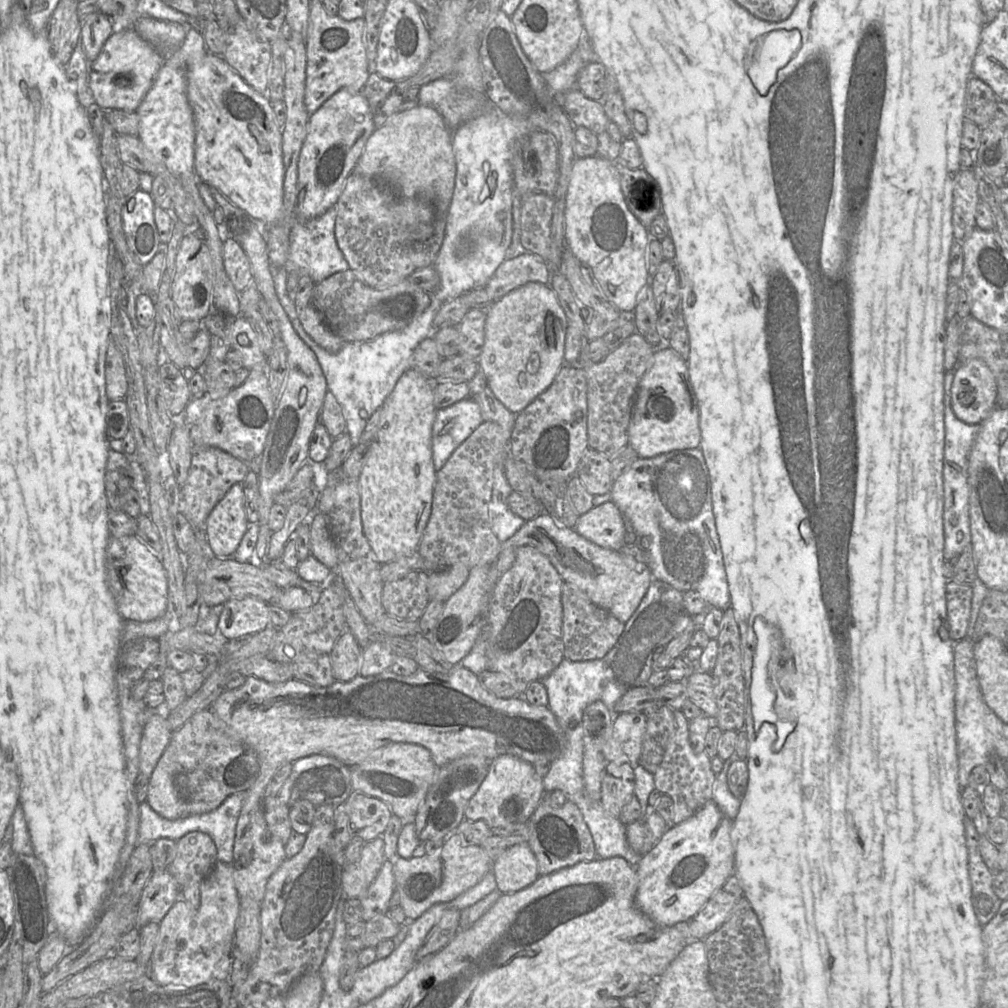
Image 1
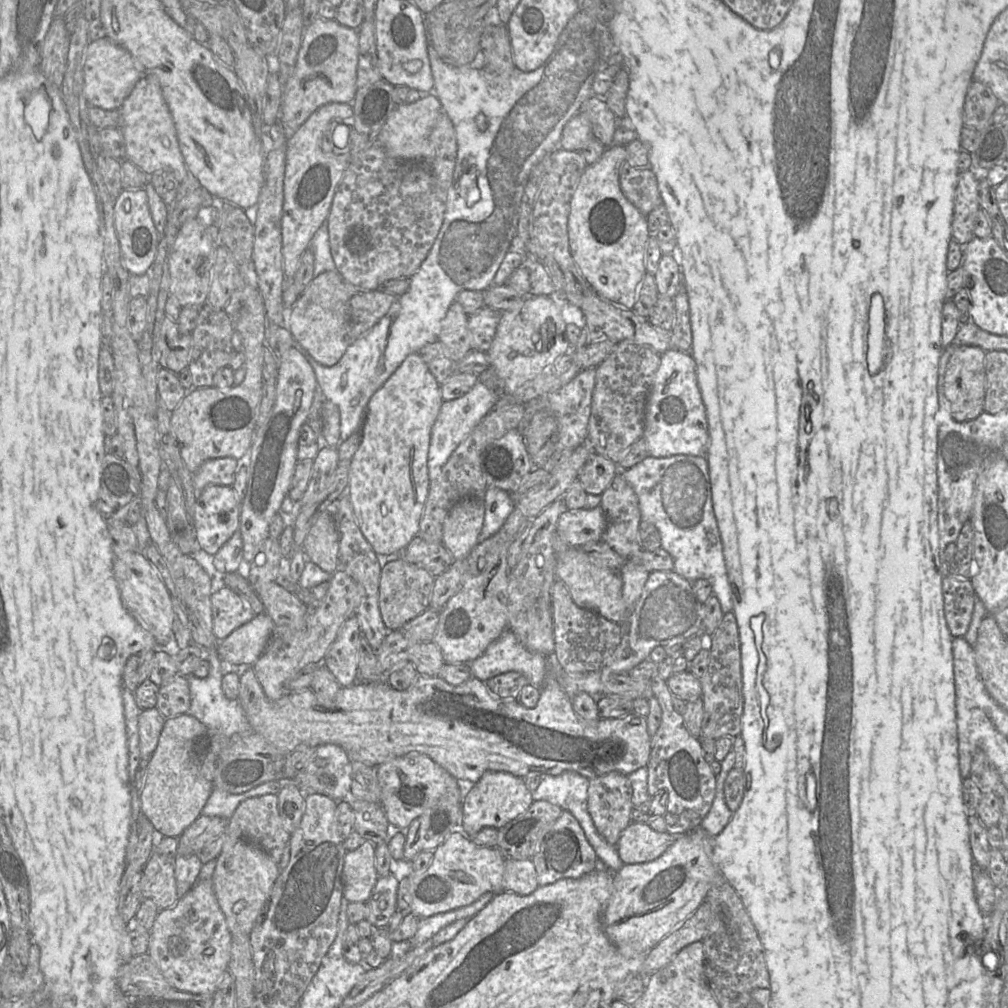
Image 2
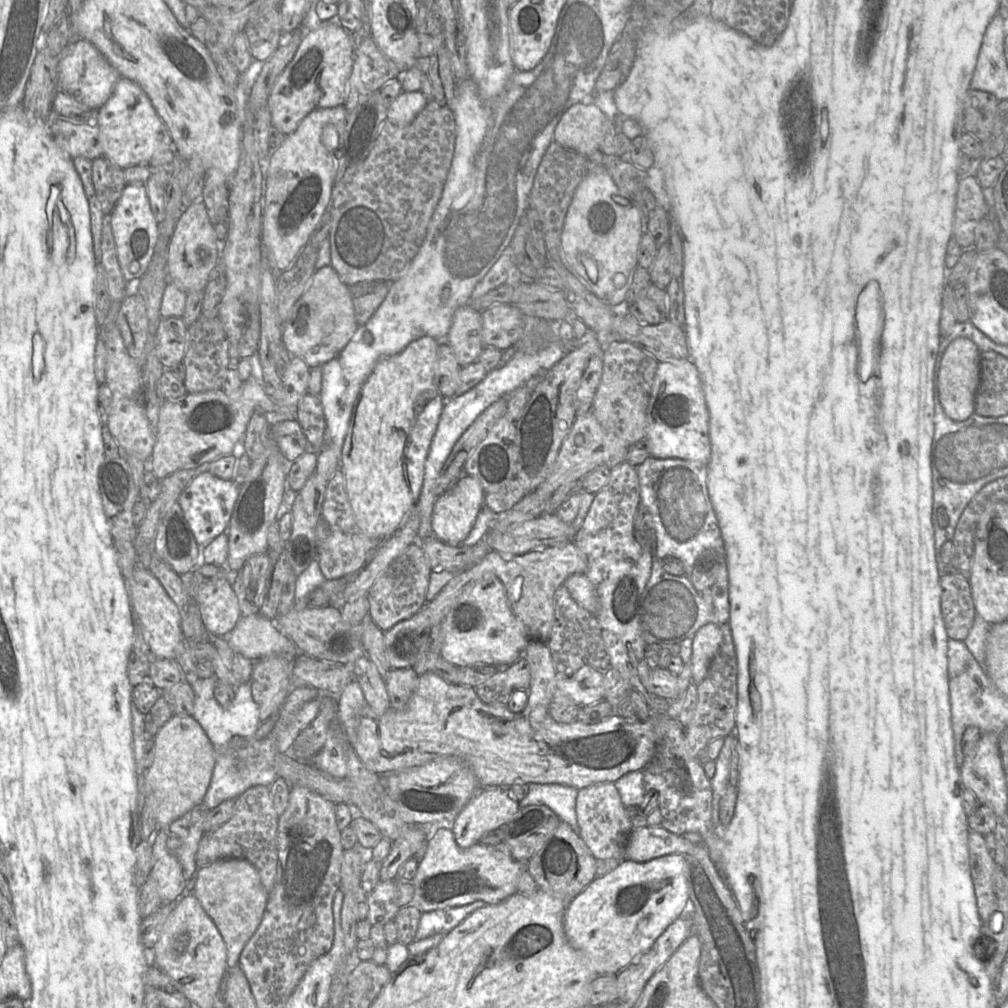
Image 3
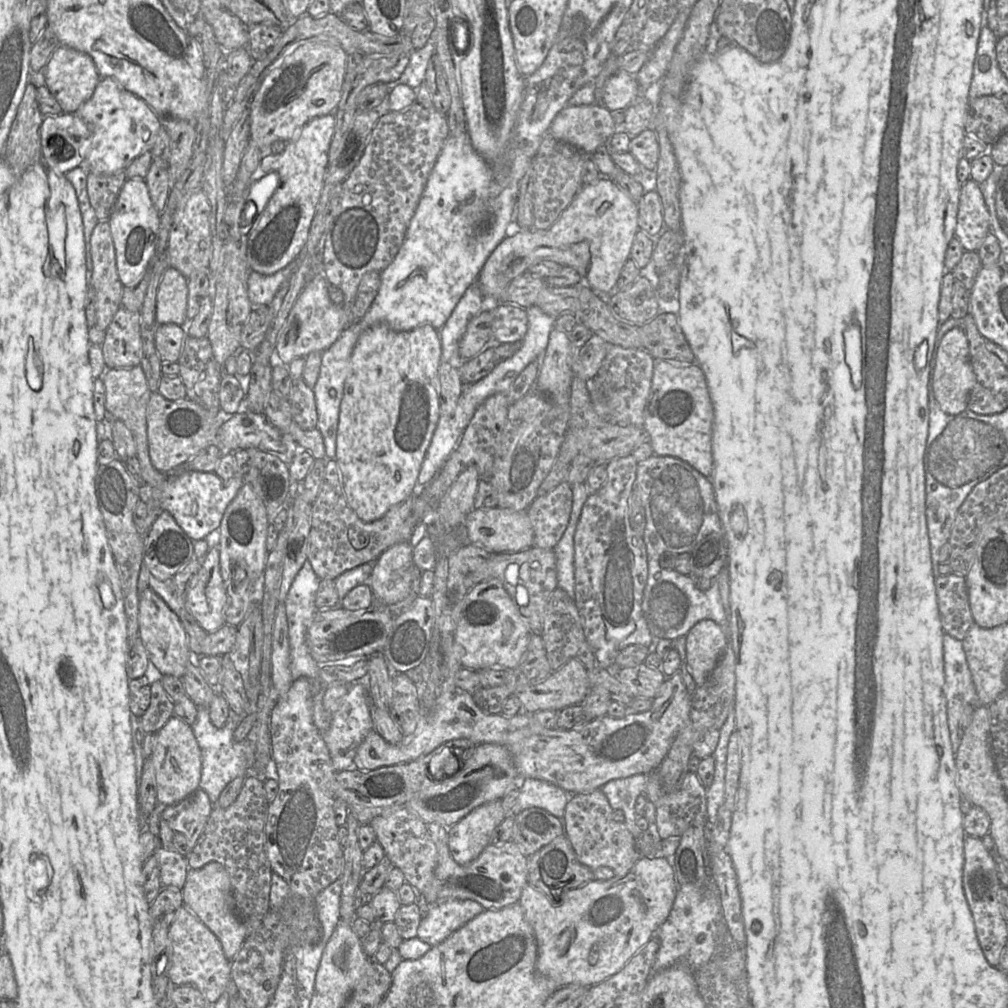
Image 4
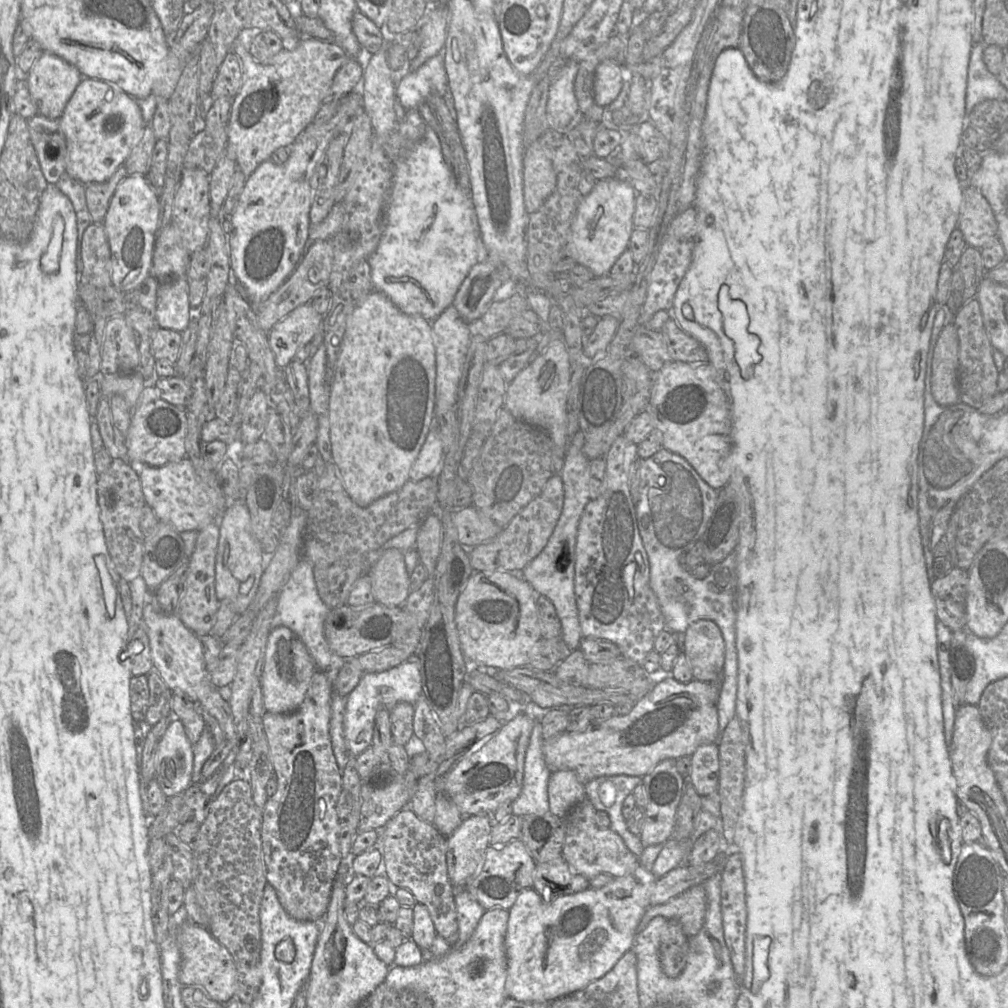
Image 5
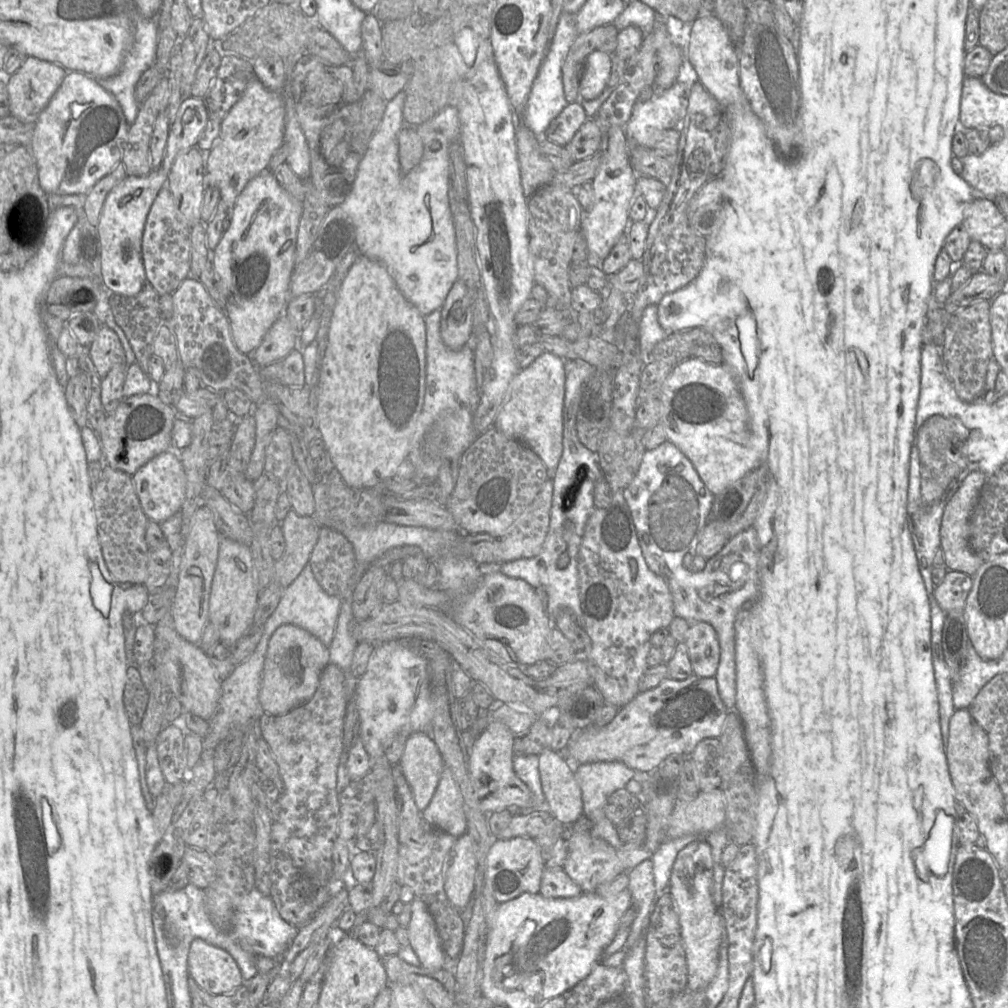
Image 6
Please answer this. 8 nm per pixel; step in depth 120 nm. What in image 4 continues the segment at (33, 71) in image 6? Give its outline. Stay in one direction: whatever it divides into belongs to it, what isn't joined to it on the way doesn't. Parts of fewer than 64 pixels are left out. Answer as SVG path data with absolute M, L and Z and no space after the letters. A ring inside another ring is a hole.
M65 45L58 47L42 71L45 86L60 104L63 113L77 113L101 80L93 59L86 53Z

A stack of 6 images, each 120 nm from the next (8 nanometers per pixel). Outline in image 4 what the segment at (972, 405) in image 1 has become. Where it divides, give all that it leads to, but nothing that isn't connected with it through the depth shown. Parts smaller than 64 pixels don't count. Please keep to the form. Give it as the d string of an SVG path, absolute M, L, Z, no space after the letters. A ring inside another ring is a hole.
M959 326L954 327L943 336L937 352L933 387L940 408L950 415L957 415L968 409L968 397L975 383L976 376L970 363L966 333Z

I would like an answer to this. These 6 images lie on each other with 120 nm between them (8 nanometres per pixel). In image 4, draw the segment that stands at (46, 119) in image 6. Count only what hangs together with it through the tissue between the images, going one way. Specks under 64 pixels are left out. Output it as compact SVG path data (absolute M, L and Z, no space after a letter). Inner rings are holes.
M110 77L101 78L94 93L79 108L77 115L90 130L89 149L84 165L88 171L102 175L124 171L134 159L151 151L163 128L160 116L150 106Z

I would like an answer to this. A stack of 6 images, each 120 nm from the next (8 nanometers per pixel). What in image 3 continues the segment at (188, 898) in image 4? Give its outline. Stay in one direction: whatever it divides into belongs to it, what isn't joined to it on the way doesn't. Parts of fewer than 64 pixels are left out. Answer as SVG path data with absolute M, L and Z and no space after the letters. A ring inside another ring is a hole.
M245 859L217 860L196 871L192 894L219 930L227 952L227 968L238 965L239 956L259 926L265 911L268 892L255 867Z

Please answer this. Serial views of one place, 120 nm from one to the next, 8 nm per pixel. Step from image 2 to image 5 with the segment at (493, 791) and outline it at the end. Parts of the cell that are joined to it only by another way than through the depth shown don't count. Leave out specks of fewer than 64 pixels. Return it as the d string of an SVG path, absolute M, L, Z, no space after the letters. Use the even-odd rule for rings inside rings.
M491 814L464 816L461 824L447 837L447 871L452 885L465 887L480 870L487 847L490 845L490 833L493 827Z

